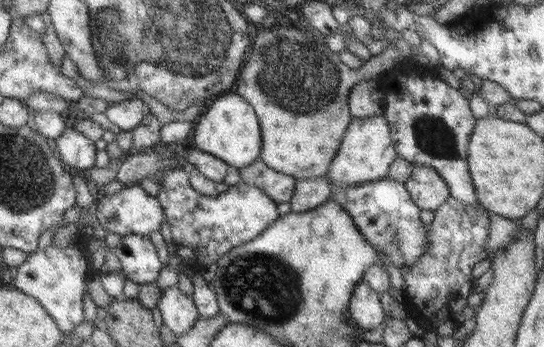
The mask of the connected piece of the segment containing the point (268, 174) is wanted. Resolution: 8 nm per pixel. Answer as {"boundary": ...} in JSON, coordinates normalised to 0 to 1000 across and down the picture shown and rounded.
{"boundary":[[[478,458],[467,461],[465,470],[438,493],[441,522],[472,539],[500,579],[507,585],[533,579],[542,539],[542,513],[494,487]]]}

